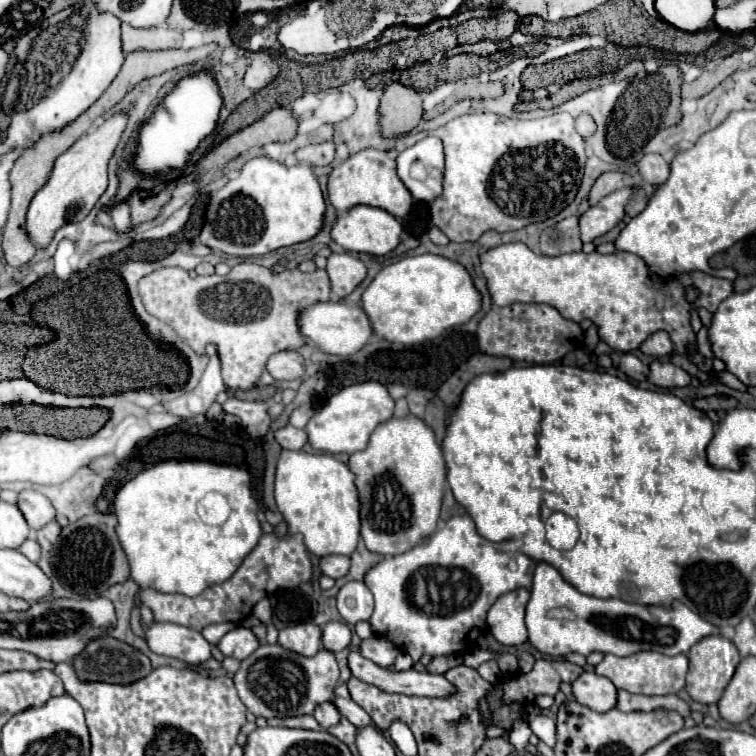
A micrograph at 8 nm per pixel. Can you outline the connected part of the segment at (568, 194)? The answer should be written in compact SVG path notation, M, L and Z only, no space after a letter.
M559 112L553 116L545 116L539 120L519 120L519 118L507 118L507 116L499 116L499 114L465 114L459 116L451 122L447 122L445 126L431 130L427 134L433 134L437 138L441 138L443 146L445 146L445 176L443 176L443 192L441 196L437 196L431 202L431 224L437 226L451 242L475 242L479 240L479 236L487 230L497 230L497 232L511 232L511 230L521 230L533 222L543 222L555 214L559 214L563 208L567 208L581 184L583 178L583 166L585 166L585 142L583 138L575 132L575 120L571 114L567 112Z

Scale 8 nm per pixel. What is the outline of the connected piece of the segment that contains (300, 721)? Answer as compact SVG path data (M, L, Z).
M293 716L293 718L275 718L269 720L269 724L285 726L285 728L305 728L305 730L319 730L319 724L315 724L313 716Z

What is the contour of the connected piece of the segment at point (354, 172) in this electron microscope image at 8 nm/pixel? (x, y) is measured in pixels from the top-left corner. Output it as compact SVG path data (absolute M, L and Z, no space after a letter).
M365 148L353 156L349 156L345 162L337 164L329 172L327 194L329 194L329 202L335 206L337 212L347 212L349 208L353 208L357 204L367 204L367 206L387 210L389 214L393 214L399 220L409 214L411 204L413 204L411 192L407 192L405 184L397 176L395 158L391 158L387 152L381 152L375 148Z

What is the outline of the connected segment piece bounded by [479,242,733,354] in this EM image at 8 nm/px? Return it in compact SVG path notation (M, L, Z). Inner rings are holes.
M511 242L483 252L479 260L491 294L491 302L495 306L507 306L513 302L535 302L557 308L565 318L573 322L589 318L593 324L597 324L601 340L621 352L637 350L641 342L657 330L669 332L679 354L685 354L687 346L697 348L689 322L691 304L685 300L685 288L689 284L699 288L701 294L693 306L703 306L709 312L715 310L715 304L719 304L719 300L725 300L733 292L729 280L715 278L703 272L679 276L651 274L645 262L629 252L615 252L609 256L597 252L543 256L535 254L523 242Z

